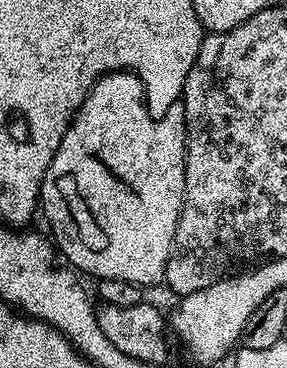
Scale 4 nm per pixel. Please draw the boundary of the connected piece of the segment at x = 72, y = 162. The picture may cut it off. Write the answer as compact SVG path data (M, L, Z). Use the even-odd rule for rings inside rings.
M108 72L98 79L92 86L88 98L74 115L74 121L68 126L48 170L44 174L42 183L42 199L40 201L41 215L46 215L46 224L50 227L49 235L56 245L57 251L64 257L65 263L79 273L87 272L98 280L120 278L124 282L132 282L139 286L154 284L163 279L166 274L166 263L170 257L170 249L174 246L174 235L178 219L182 213L182 199L184 198L184 170L186 169L186 115L181 102L172 105L164 118L157 120L150 116L150 109L146 107L146 91L140 78L133 72Z

